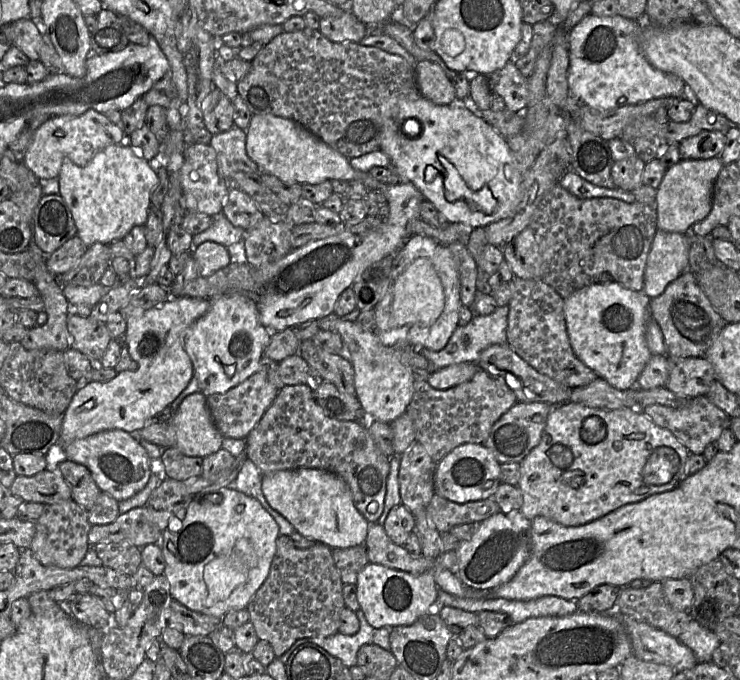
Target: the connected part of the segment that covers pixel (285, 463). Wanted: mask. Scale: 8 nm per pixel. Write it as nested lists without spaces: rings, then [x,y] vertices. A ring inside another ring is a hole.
[[[311,383],[281,387],[271,406],[244,439],[247,459],[263,473],[299,468],[333,472],[347,483],[354,506],[368,523],[377,523],[383,513],[389,458],[381,453],[359,422],[326,416],[315,400]]]

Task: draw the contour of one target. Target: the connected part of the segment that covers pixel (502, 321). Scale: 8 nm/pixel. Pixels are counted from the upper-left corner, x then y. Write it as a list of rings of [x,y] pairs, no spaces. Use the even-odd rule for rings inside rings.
[[[508,306],[497,307],[490,315],[475,315],[465,326],[458,326],[450,337],[447,345],[440,351],[419,348],[419,352],[429,361],[432,371],[458,363],[478,363],[480,353],[494,344],[507,343]]]

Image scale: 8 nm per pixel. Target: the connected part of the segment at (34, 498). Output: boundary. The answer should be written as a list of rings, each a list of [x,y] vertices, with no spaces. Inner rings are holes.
[[[44,470],[33,476],[18,476],[7,489],[27,502],[51,505],[72,499],[69,485],[57,471]]]

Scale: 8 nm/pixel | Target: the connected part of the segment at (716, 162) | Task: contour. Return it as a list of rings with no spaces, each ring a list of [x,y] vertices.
[[[719,157],[681,160],[668,167],[656,190],[655,209],[658,229],[689,234],[691,227],[710,213],[714,184],[723,167],[724,164]]]

